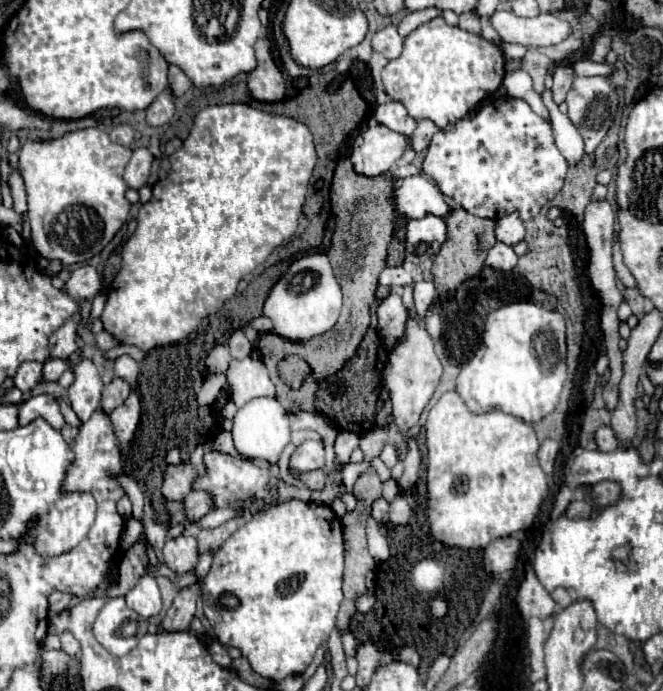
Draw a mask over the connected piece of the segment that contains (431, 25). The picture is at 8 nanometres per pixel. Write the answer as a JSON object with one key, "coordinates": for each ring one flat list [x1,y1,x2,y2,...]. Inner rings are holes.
{"coordinates":[[442,16,418,26,406,36,400,58,390,60,382,70,386,94,402,102,414,120,428,118,438,128,462,120,484,98,494,94,504,76,506,60,500,46,488,42,480,34,470,34,458,26,450,26]]}

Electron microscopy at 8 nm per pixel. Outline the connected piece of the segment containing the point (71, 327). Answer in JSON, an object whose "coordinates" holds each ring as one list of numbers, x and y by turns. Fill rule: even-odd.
{"coordinates":[[76,312,70,320,66,320,66,322,56,330,56,334,52,334,52,338,50,338,52,358,68,358,70,354,78,352,76,338,78,338,78,326,80,326,80,322,82,322,82,318,80,318,80,314]]}

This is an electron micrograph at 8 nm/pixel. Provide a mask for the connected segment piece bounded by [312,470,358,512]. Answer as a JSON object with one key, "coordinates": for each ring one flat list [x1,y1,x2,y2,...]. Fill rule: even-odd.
{"coordinates":[[330,470,328,472,328,482,326,486,320,490,320,492,312,492,312,500,316,504,326,504,330,506,336,498,342,498,342,502,348,506,348,512,356,508,356,498,344,488,344,482,342,482,342,470]]}

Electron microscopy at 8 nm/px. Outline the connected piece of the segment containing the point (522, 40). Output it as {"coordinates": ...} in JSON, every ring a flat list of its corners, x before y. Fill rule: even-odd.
{"coordinates":[[494,12,492,26,504,42,524,46,552,46,570,36,570,24,552,14,520,18,512,12]]}

